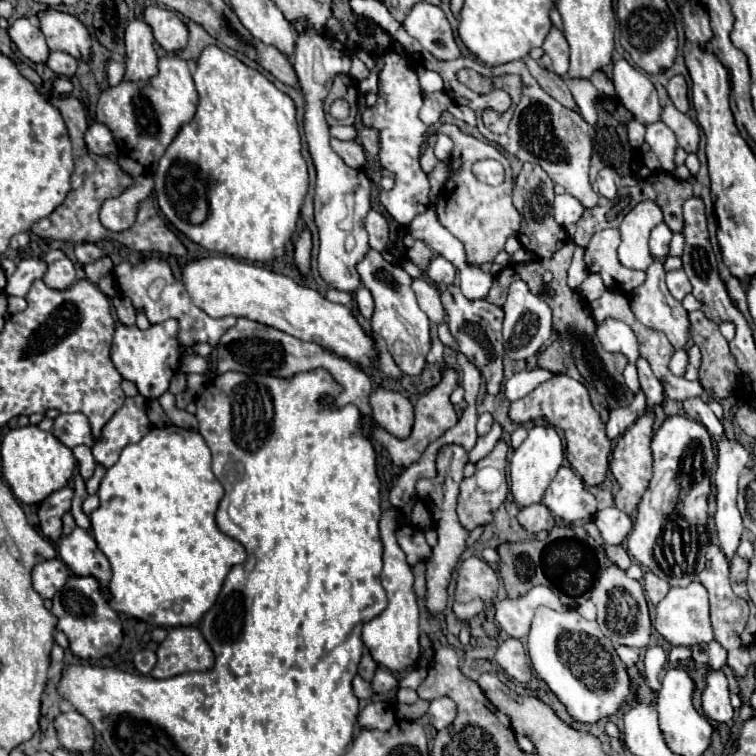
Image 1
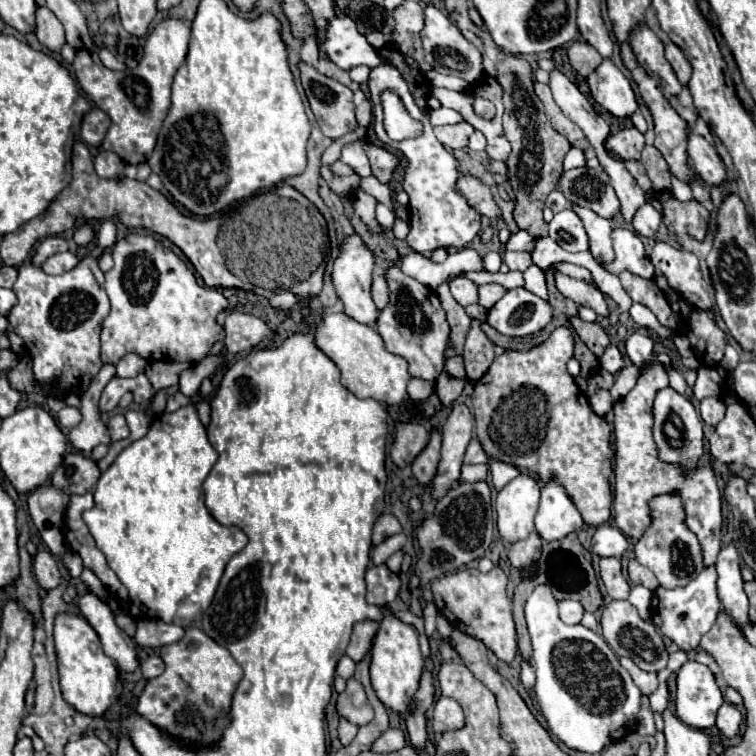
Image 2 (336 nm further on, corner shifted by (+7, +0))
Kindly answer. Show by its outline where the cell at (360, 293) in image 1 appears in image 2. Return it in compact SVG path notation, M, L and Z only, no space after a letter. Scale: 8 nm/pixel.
M379 273L373 277L371 297L373 297L373 301L375 301L375 307L377 307L377 309L383 309L383 307L387 305L387 301L389 301L389 289L387 289L387 283L385 283L383 275L379 275Z

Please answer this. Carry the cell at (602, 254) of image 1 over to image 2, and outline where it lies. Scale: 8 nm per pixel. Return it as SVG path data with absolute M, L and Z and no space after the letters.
M613 229L611 239L613 239L615 259L609 265L603 265L605 271L609 271L613 275L619 275L621 271L631 271L645 279L653 277L653 273L655 273L653 263L649 261L641 239L633 231Z

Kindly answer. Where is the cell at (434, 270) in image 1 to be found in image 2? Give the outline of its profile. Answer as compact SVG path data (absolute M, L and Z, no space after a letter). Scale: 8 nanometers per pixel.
M455 277L449 281L449 287L451 287L451 293L459 305L467 307L471 303L477 303L477 287L469 279Z

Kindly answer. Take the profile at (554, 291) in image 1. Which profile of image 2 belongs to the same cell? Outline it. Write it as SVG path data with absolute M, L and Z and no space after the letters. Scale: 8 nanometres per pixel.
M579 317L571 319L571 325L575 329L575 333L581 337L581 341L599 357L603 355L603 351L611 345L609 343L609 335L607 331L599 325L599 323L585 323Z

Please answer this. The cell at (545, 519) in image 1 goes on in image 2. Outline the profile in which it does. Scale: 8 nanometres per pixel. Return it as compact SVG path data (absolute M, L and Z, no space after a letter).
M537 531L529 533L529 537L525 541L515 541L513 545L509 545L511 565L523 569L523 567L535 563L541 557L541 545L543 545L543 539L539 537Z

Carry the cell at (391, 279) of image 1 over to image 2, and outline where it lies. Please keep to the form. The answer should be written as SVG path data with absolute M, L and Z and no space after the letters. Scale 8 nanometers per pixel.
M391 263L383 275L389 285L389 303L385 309L379 311L375 329L383 337L385 349L393 355L403 357L409 363L411 377L435 381L445 367L443 351L449 339L449 325L445 319L445 311L439 303L439 297L435 293L433 299L433 291L429 287L401 273L401 269L395 263Z

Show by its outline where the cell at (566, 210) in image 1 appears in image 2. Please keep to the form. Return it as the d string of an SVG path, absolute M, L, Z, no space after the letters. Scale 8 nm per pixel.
M563 209L551 219L549 237L569 253L579 253L589 249L587 233L581 225L581 219L571 209Z

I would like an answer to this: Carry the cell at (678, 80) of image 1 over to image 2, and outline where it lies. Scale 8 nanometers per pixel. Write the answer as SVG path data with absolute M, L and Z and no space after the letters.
M669 43L669 45L665 47L665 59L667 59L669 65L673 67L673 71L675 71L677 79L679 79L679 83L681 83L681 85L687 85L687 83L689 83L689 77L691 77L691 65L689 65L685 53L683 53L677 45Z

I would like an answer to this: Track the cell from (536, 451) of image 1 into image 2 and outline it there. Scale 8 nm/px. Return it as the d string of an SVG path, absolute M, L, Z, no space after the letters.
M519 473L495 499L497 527L507 543L525 539L535 527L533 517L539 507L539 483L529 473Z

